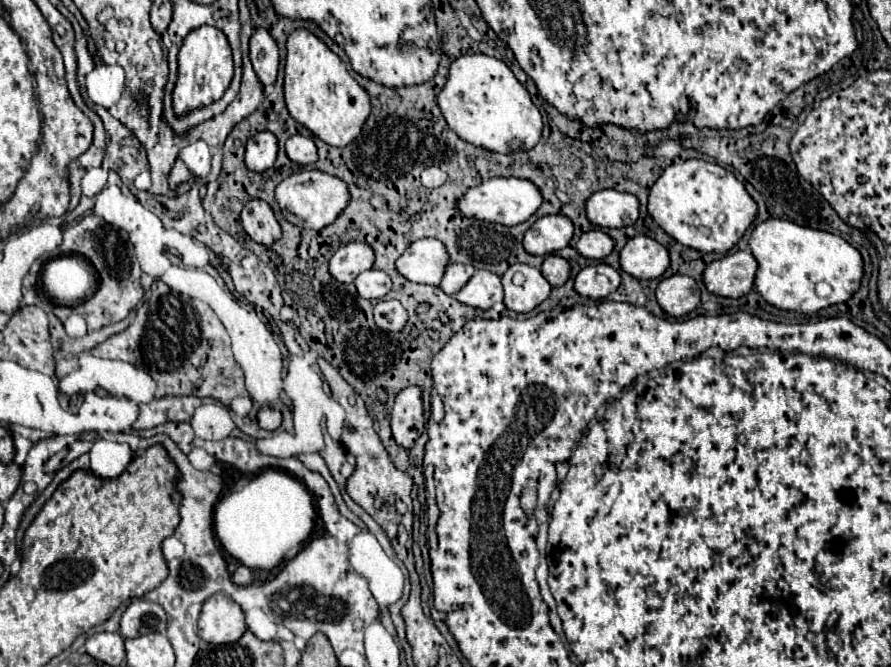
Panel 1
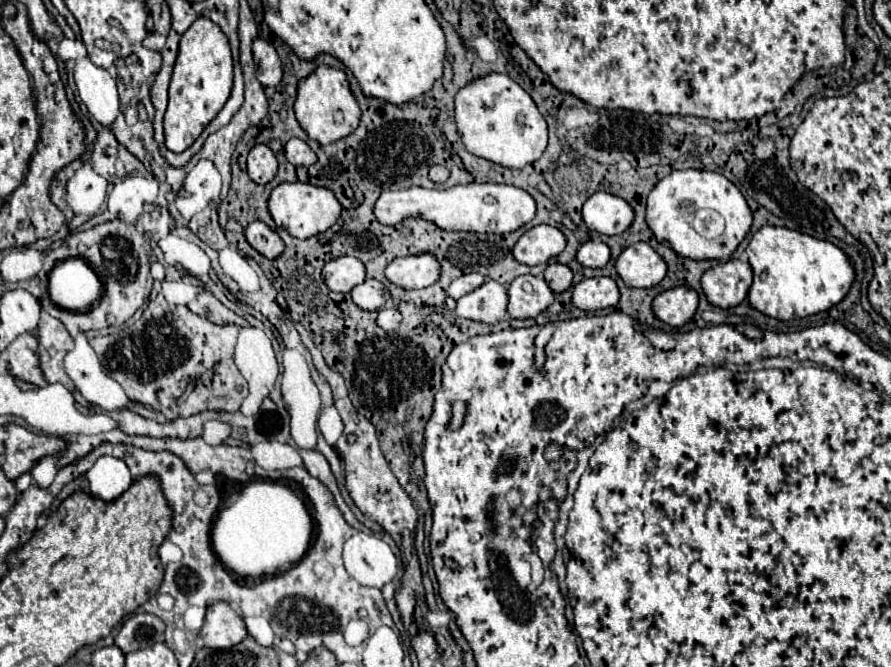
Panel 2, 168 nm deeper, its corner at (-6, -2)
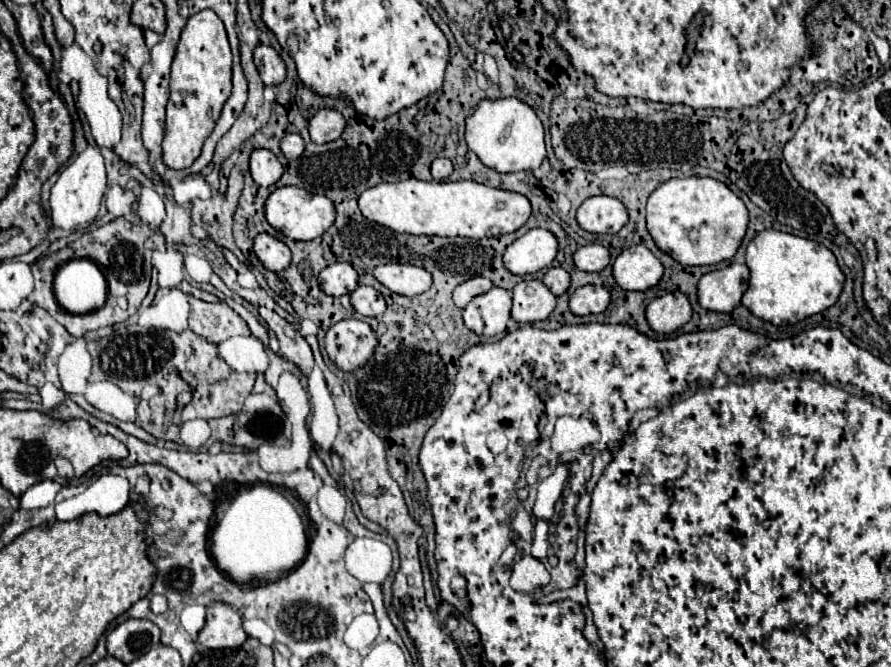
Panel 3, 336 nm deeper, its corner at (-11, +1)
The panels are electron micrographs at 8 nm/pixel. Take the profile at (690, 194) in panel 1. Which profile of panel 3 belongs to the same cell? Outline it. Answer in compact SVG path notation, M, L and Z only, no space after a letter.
M690 176L690 178L670 178L668 182L660 184L648 198L646 206L646 220L648 232L652 234L656 246L668 252L676 262L688 266L704 266L704 264L718 264L730 260L748 228L748 208L744 202L720 180L708 176Z

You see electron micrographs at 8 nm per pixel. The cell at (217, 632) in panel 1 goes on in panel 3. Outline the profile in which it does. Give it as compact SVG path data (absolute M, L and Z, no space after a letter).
M212 602L206 608L206 626L198 634L198 642L206 648L238 648L246 640L240 614L226 602Z

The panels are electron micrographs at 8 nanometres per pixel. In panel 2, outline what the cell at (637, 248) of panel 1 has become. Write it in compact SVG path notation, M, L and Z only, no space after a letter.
M643 241L629 245L617 257L615 269L627 287L637 287L637 289L647 289L657 285L667 273L667 265L663 263L663 259L651 249L651 245Z

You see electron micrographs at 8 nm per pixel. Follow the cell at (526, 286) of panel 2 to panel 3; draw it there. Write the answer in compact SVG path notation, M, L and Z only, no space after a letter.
M522 280L512 290L512 318L520 324L546 320L556 308L556 296L542 280Z

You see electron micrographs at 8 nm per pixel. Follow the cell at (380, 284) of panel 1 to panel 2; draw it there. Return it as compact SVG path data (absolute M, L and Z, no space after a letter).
M367 279L361 285L353 287L351 299L363 311L379 311L385 305L385 301L389 299L389 293L379 281Z

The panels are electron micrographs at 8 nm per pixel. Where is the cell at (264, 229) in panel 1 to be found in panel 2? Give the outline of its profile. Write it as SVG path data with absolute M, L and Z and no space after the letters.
M253 221L247 227L245 237L247 237L249 245L255 251L259 251L263 257L267 257L267 259L277 259L283 253L283 249L285 249L281 237L273 229L269 229L265 223L261 223L261 221Z

